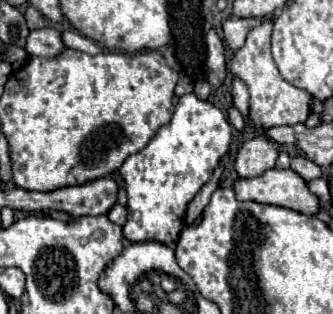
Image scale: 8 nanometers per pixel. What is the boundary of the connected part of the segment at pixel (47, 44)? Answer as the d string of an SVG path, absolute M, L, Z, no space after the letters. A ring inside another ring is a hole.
M40 28L40 30L32 30L26 38L26 46L24 50L30 56L44 56L44 58L52 58L58 56L64 50L60 32L54 28Z

